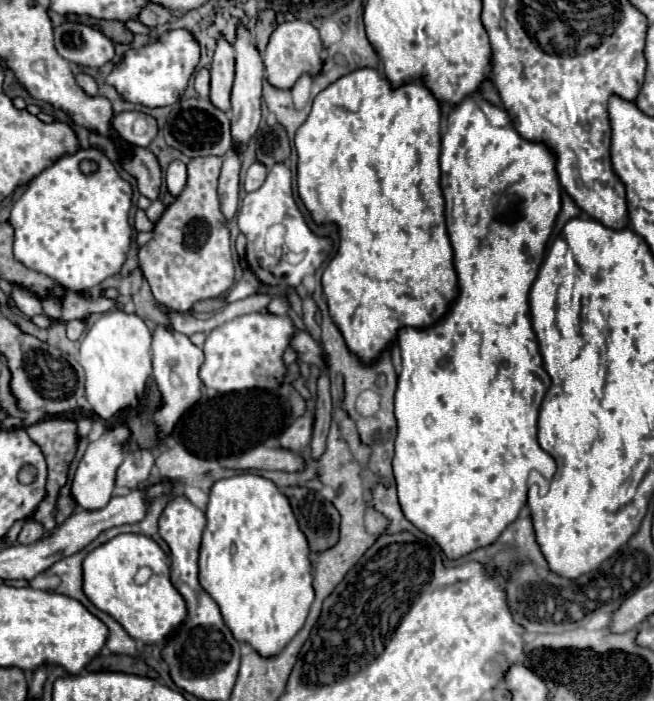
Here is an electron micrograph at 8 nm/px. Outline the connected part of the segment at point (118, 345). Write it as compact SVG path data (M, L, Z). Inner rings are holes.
M109 311L87 331L79 361L85 369L85 391L93 415L109 421L115 413L137 407L145 395L147 377L151 375L151 331L137 315Z

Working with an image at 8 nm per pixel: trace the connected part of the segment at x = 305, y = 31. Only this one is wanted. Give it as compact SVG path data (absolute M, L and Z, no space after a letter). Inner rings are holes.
M295 19L295 21L285 21L277 25L263 55L267 81L275 89L291 89L301 75L315 77L315 73L323 73L321 53L323 53L323 41L319 37L319 31L311 23Z

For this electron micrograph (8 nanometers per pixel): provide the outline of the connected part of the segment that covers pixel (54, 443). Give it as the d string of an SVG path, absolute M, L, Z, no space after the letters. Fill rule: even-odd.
M49 417L43 419L31 427L27 427L29 437L39 445L45 461L47 461L47 493L43 497L43 501L37 505L37 509L33 511L33 515L29 517L31 521L39 521L45 529L55 529L55 519L53 519L53 509L55 509L55 501L57 501L57 493L59 489L65 485L67 481L67 467L75 455L77 449L77 437L75 437L77 425L71 419L59 419L59 417Z

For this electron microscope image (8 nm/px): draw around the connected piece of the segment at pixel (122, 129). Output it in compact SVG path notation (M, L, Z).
M123 111L113 117L115 131L133 145L147 147L159 133L155 117L141 111Z

